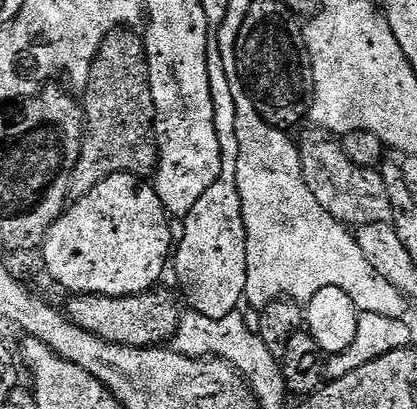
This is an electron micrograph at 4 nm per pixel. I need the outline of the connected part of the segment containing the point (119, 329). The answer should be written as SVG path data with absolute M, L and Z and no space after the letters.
M152 288L144 294L130 294L124 298L110 298L104 294L77 294L68 297L65 313L73 324L107 342L118 346L155 348L172 337L181 315L181 310L175 307L174 300L159 289Z

